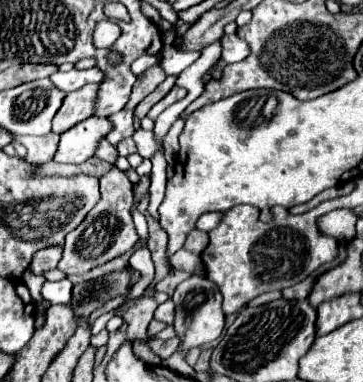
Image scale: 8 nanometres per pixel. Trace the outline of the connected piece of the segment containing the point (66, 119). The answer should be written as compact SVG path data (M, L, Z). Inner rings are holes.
M85 85L73 93L69 93L57 111L57 117L53 117L53 131L65 133L65 129L71 129L73 125L81 123L83 119L91 117L95 113L95 101L97 101L99 85Z

